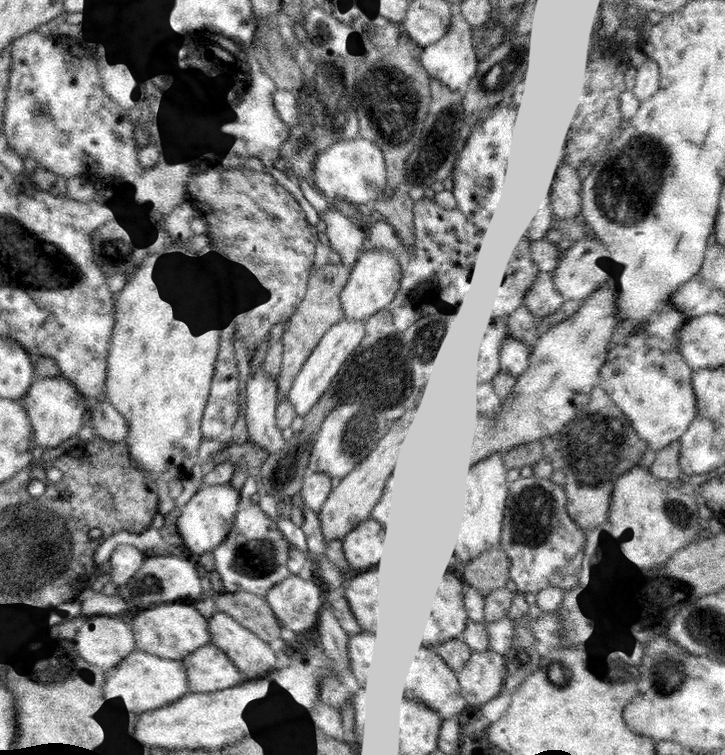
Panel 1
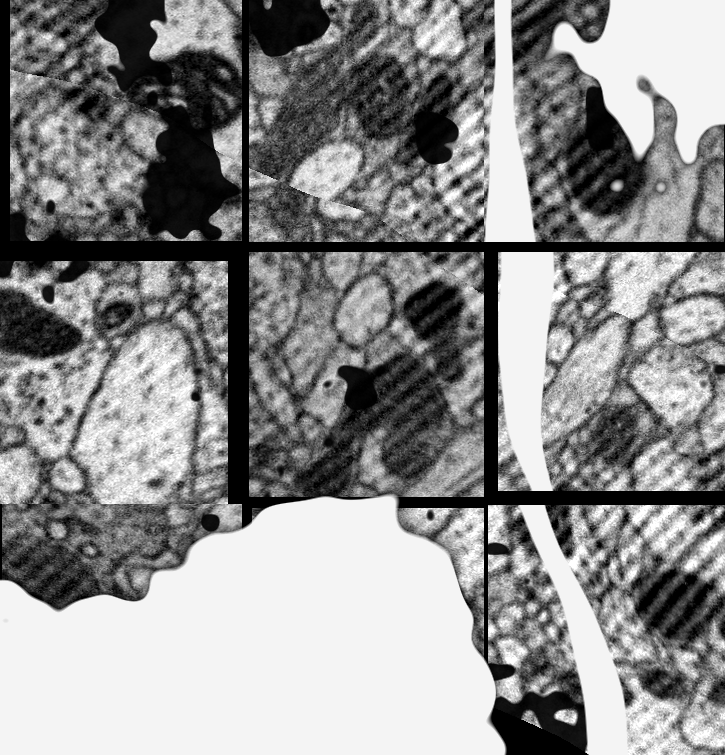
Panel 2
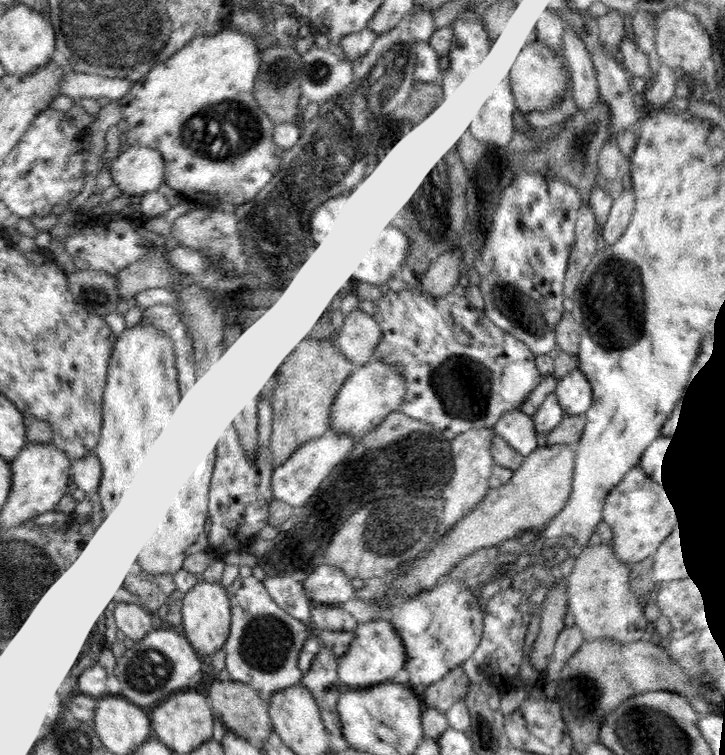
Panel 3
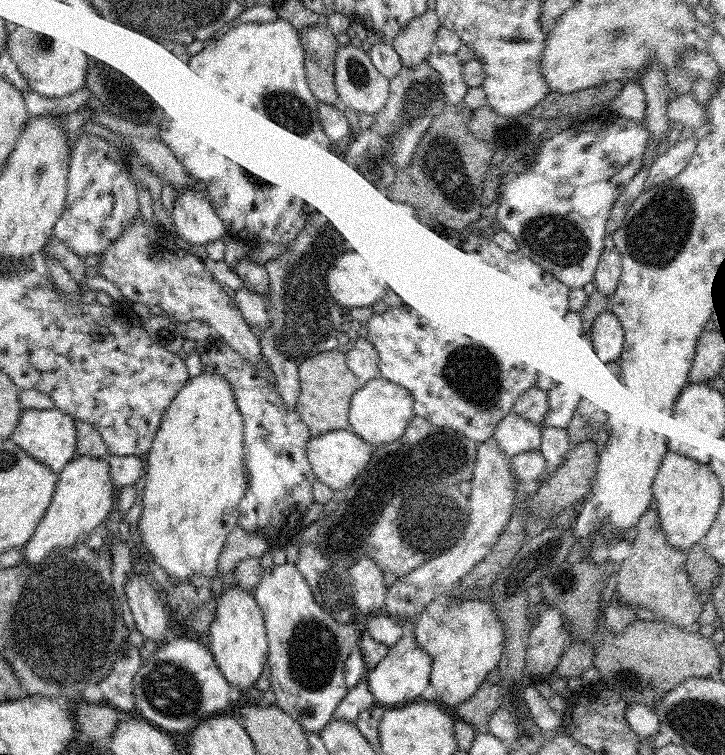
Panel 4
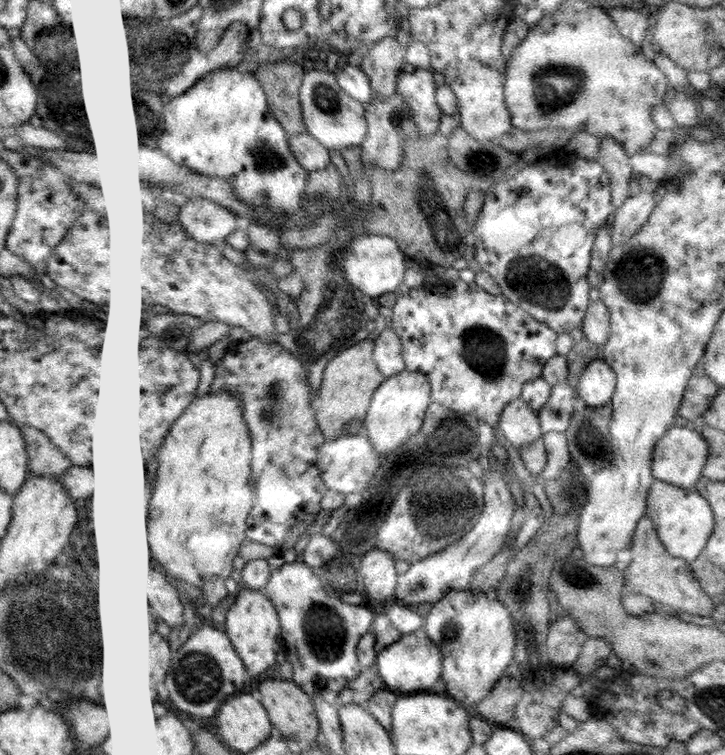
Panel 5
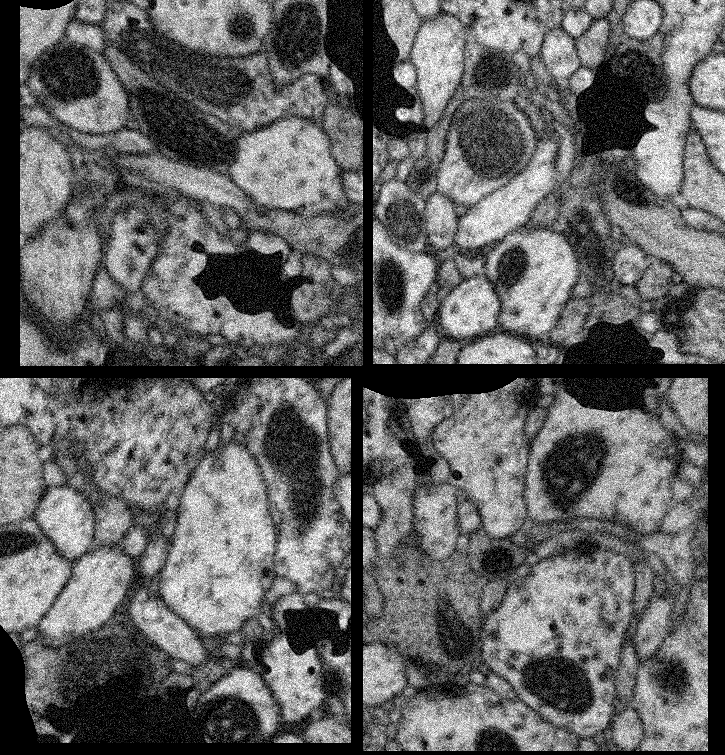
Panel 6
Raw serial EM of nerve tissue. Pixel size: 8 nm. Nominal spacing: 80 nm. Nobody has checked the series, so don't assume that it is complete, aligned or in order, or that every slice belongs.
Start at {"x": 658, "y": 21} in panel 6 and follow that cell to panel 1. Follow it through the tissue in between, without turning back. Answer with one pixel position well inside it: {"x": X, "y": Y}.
{"x": 582, "y": 271}

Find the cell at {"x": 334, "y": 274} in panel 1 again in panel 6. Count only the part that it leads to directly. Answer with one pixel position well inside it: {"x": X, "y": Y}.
{"x": 393, "y": 24}

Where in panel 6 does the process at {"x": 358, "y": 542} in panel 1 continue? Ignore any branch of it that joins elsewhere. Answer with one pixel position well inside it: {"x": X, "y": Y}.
{"x": 471, "y": 309}

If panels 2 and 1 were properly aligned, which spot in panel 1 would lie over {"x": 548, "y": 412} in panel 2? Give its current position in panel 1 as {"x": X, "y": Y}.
{"x": 510, "y": 416}

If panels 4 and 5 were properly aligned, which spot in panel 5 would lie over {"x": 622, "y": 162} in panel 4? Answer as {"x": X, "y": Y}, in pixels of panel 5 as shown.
{"x": 591, "y": 204}

